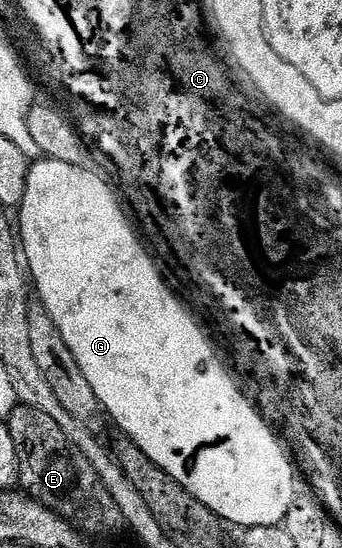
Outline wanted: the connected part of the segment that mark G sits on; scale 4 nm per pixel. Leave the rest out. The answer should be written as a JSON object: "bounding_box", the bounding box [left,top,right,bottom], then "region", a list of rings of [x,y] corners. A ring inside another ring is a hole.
{"bounding_box":[18,159,313,529],"region":[[[37,159],[31,162],[25,197],[18,206],[18,213],[20,213],[18,241],[22,246],[22,257],[26,262],[26,269],[30,274],[35,296],[36,293],[40,296],[37,297],[39,304],[44,305],[50,319],[54,321],[58,331],[61,332],[62,339],[73,353],[78,367],[89,380],[90,387],[94,389],[94,395],[99,401],[99,408],[104,413],[108,412],[116,420],[117,427],[124,432],[123,436],[135,443],[147,460],[153,461],[159,469],[166,471],[166,475],[173,477],[191,497],[198,499],[223,522],[230,521],[234,525],[244,526],[244,529],[279,526],[282,521],[280,501],[289,503],[303,496],[313,496],[313,486],[311,484],[309,484],[310,486],[299,485],[296,482],[296,469],[292,466],[292,461],[288,458],[283,443],[272,434],[271,427],[260,418],[259,411],[244,398],[243,391],[236,386],[235,379],[237,378],[230,372],[226,361],[212,356],[210,339],[205,326],[201,322],[199,325],[188,314],[187,307],[172,294],[172,289],[164,282],[159,267],[152,262],[151,255],[144,250],[143,243],[136,238],[137,230],[129,221],[129,214],[118,193],[117,197],[115,191],[108,186],[107,179],[102,174],[95,173],[88,165],[75,165],[51,159]]]}

